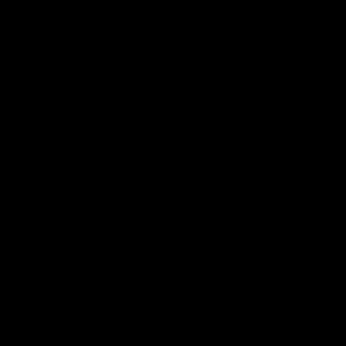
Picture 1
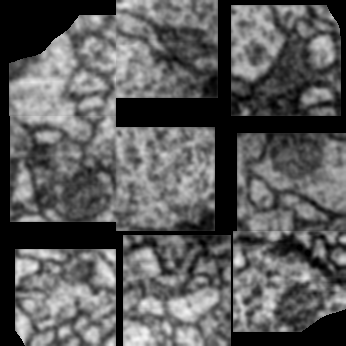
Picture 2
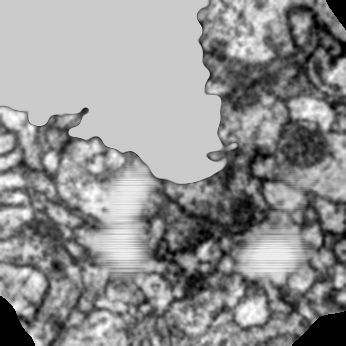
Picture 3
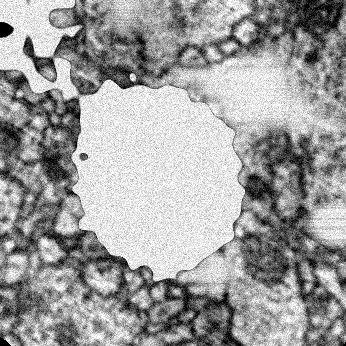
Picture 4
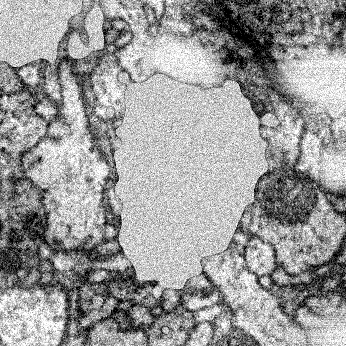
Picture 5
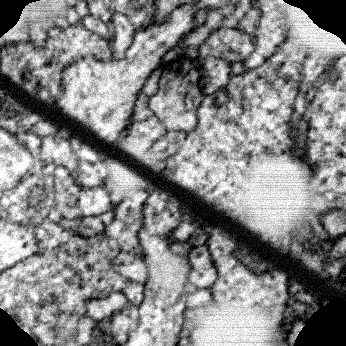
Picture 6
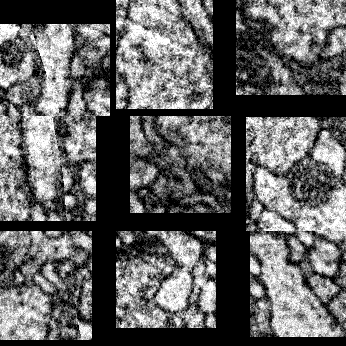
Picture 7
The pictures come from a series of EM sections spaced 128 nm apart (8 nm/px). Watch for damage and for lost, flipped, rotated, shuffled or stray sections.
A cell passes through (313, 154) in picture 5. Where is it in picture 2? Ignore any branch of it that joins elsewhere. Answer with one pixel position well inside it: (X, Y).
(312, 95)

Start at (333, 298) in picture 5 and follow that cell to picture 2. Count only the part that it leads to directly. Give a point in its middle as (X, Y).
(305, 211)

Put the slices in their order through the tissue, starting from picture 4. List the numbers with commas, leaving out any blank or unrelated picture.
4, 2, 3, 7, 6, 5

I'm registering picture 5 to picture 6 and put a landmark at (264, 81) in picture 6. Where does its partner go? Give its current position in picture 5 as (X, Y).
(174, 26)

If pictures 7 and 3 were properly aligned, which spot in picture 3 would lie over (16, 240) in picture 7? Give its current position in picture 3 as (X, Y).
(69, 280)

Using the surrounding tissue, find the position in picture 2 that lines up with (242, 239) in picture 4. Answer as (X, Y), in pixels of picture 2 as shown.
(274, 167)

